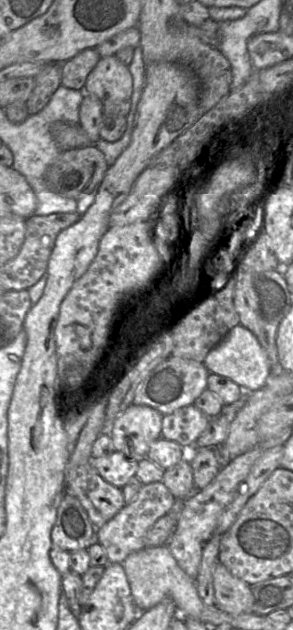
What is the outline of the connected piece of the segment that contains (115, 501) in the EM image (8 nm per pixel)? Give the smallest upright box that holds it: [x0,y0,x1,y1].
[65,462,126,529]

